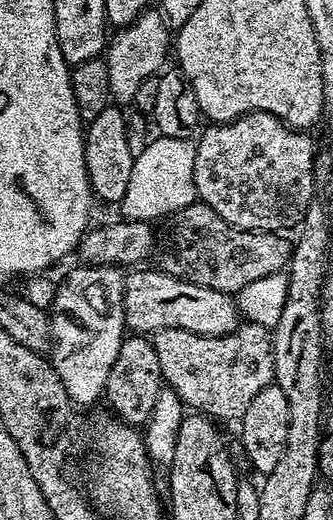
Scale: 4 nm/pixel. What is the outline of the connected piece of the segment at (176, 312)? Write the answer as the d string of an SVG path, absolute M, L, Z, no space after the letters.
M156 267L144 268L133 268L124 278L124 323L133 334L152 335L157 329L185 329L198 335L221 337L238 328L236 302L229 294L184 281Z

